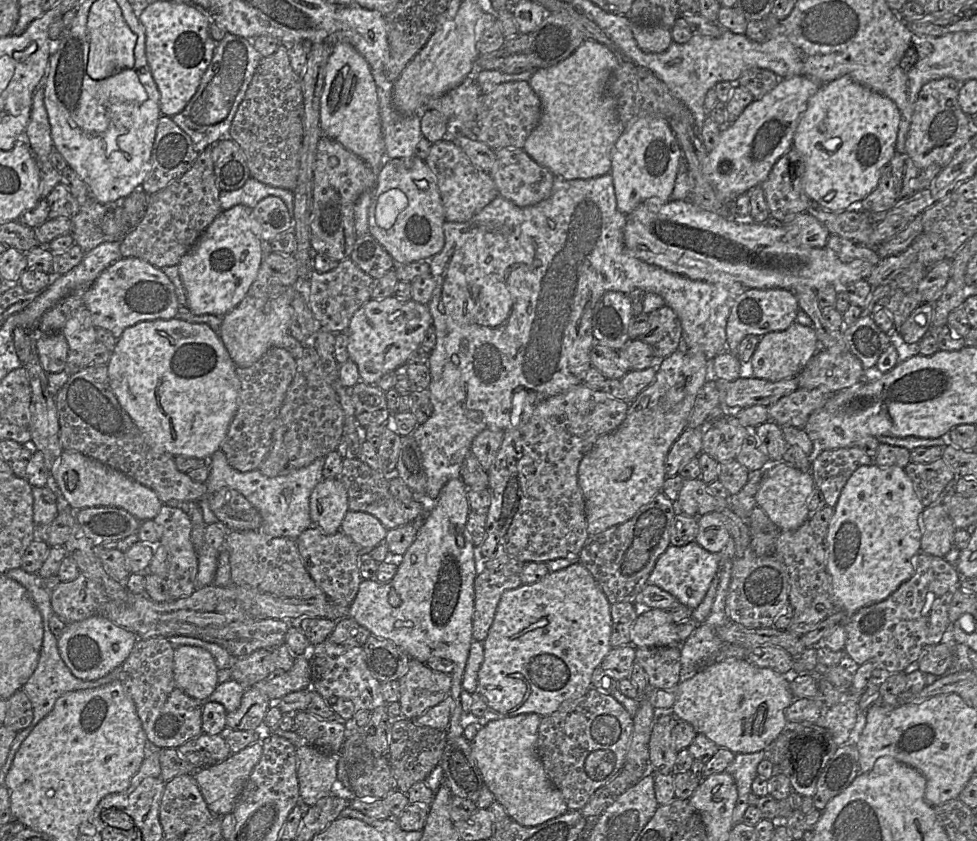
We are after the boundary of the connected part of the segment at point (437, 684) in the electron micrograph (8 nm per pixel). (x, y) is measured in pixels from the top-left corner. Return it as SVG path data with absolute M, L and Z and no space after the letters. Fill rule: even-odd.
M410 658L404 676L397 680L401 716L413 719L450 695L451 674L430 669L426 663Z

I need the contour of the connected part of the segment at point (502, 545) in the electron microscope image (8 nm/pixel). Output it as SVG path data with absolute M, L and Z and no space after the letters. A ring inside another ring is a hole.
M586 383L577 385L566 392L555 396L547 397L538 402L532 411L528 421L521 423L518 427L504 430L504 438L498 450L496 458L487 471L488 489L490 492L490 505L487 511L486 535L483 543L480 545L480 555L485 560L493 559L499 556L512 556L520 561L526 562L543 562L557 558L572 558L575 554L579 555L589 534L587 531L587 521L585 514L585 502L583 494L578 484L578 468L582 458L593 447L594 443L601 435L613 432L625 420L629 402L618 400L609 396L600 388L592 388Z

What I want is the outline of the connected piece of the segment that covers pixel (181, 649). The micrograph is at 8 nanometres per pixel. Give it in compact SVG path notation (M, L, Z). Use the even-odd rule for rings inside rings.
M178 646L174 650L174 680L188 696L205 701L216 689L218 668L213 656L196 646Z

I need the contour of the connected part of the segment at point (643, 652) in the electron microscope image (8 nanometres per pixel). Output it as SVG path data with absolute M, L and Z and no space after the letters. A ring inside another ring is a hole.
M680 645L635 648L635 661L644 669L651 689L674 690L681 681Z

